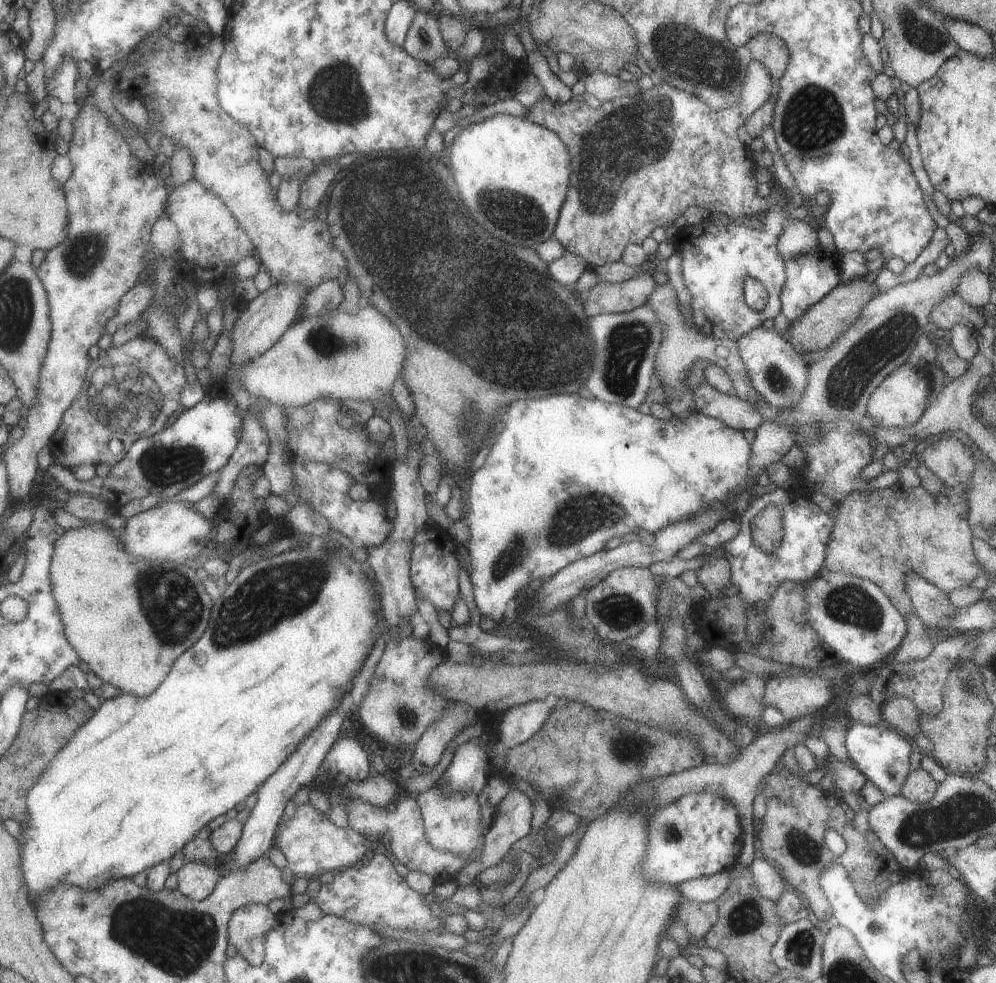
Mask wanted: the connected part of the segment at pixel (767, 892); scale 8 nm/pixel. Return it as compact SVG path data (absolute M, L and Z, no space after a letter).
M763 856L753 858L747 867L762 898L775 901L775 898L787 889L779 871Z

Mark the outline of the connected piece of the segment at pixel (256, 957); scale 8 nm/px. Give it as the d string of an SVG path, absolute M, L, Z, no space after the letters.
M252 903L239 909L230 921L230 943L254 967L265 963L265 940L278 925L278 916L266 905Z

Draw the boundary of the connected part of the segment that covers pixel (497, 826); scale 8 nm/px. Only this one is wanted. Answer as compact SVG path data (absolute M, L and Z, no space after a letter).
M513 788L507 798L497 807L494 826L491 826L491 830L485 836L485 848L481 852L481 858L469 863L461 870L460 877L457 879L458 884L461 886L472 884L473 880L480 877L480 872L503 863L503 858L512 852L511 846L531 834L533 812L535 812L533 800L524 791Z

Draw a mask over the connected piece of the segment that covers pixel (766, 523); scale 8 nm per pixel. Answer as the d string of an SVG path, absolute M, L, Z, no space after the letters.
M765 506L765 509L753 518L751 537L755 546L764 552L773 552L773 546L783 538L779 506Z

